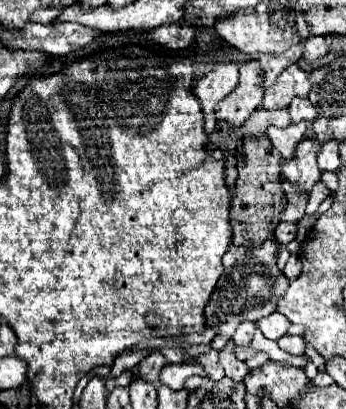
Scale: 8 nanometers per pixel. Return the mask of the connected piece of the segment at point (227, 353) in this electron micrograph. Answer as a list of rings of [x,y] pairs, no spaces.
[[[229,342],[229,344],[219,352],[219,362],[221,362],[225,374],[227,374],[229,378],[233,378],[233,382],[241,382],[241,380],[245,378],[245,374],[249,374],[249,368],[247,368],[245,362],[241,362],[241,360],[235,358],[233,346],[235,346],[235,344]]]

